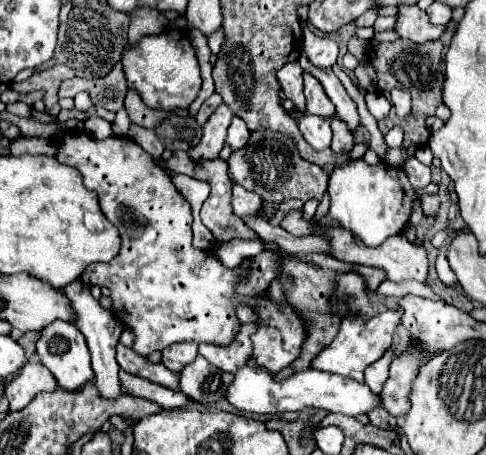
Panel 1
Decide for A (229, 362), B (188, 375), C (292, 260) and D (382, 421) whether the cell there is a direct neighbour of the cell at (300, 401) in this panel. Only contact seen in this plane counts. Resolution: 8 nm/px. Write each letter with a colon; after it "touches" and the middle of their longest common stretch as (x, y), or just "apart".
A: touches (240, 367)
B: touches (229, 385)
C: touches (302, 369)
D: touches (373, 408)

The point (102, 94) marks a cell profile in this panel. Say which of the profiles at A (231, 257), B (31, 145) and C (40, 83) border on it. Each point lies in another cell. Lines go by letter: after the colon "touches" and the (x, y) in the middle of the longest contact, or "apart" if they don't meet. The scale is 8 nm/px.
A: apart
B: apart
C: touches (61, 83)

